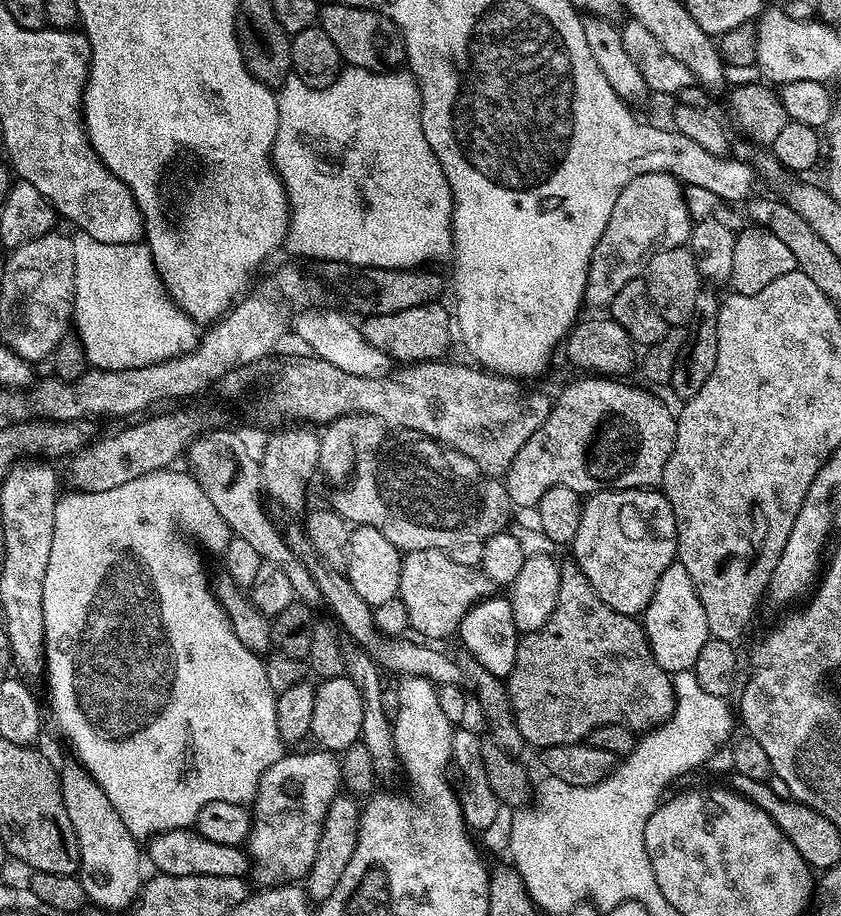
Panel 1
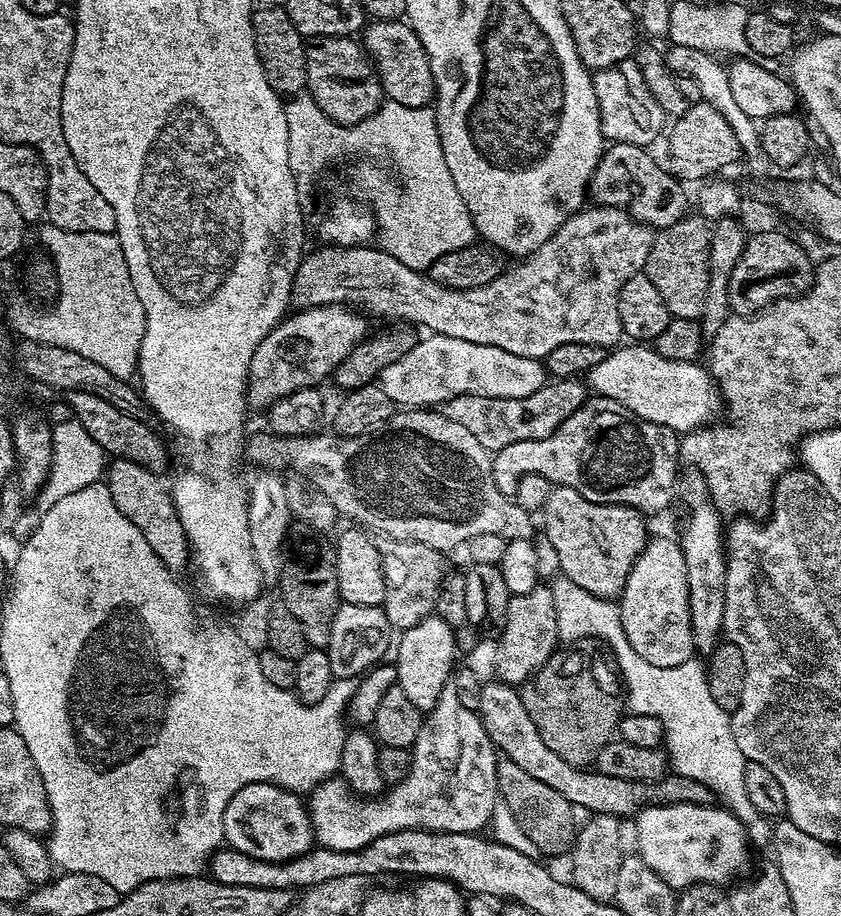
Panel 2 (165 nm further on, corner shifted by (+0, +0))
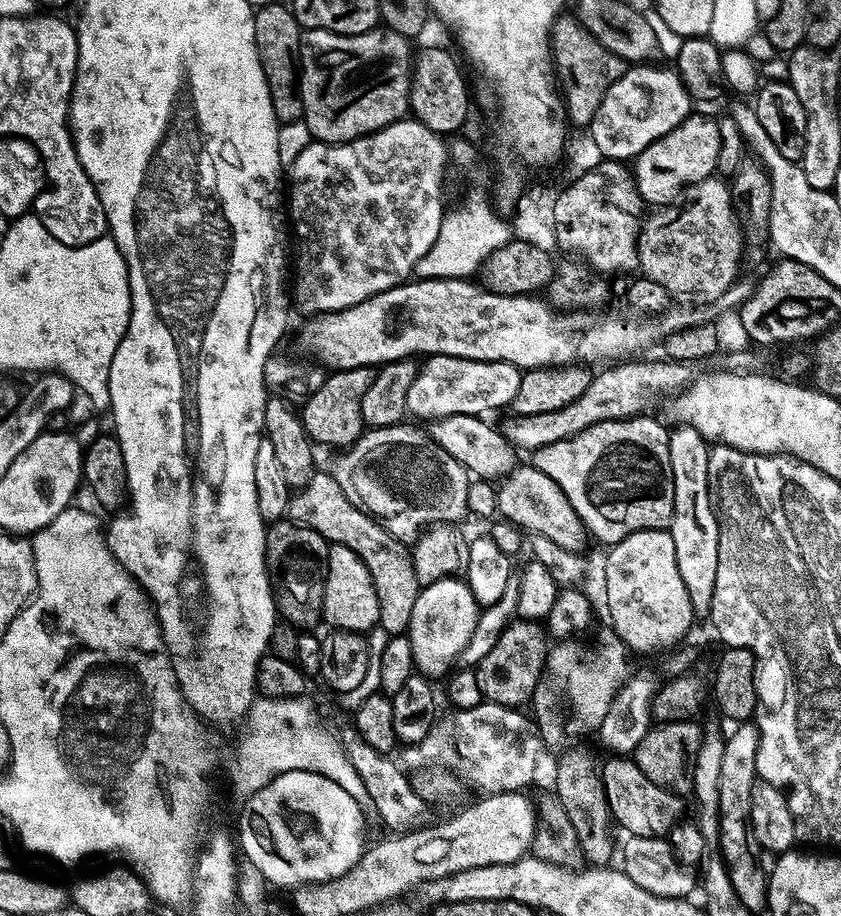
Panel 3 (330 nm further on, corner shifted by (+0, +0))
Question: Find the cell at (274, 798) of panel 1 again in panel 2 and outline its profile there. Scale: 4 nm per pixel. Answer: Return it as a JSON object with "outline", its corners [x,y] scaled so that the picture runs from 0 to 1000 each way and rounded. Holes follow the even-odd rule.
{"outline":[[[534,745],[526,749],[526,758],[514,776],[504,782],[504,790],[495,811],[488,818],[491,837],[479,854],[463,859],[460,864],[446,871],[434,871],[417,862],[411,862],[408,850],[385,852],[370,861],[364,881],[371,898],[371,912],[375,920],[383,926],[402,928],[426,928],[440,924],[447,915],[457,910],[493,904],[507,908],[560,908],[570,909],[581,903],[585,885],[592,872],[590,858],[590,835],[592,818],[585,813],[578,801],[576,789],[567,778],[554,775],[554,770],[545,762],[545,749]]]}

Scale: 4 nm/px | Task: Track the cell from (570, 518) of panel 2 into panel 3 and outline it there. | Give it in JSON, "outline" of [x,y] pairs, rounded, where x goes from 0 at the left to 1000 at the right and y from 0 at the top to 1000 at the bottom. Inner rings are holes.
{"outline":[[[620,505],[609,511],[593,525],[595,534],[587,537],[587,555],[598,567],[617,574],[624,582],[637,581],[639,586],[647,586],[675,602],[686,602],[690,593],[697,590],[694,571],[687,566],[683,552],[678,552],[678,544],[668,539],[668,535],[644,513],[640,513],[631,505]]]}

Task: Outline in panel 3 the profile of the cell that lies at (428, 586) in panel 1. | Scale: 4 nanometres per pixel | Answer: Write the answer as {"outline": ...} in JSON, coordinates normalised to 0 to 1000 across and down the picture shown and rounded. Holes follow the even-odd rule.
{"outline":[[[379,513],[372,514],[346,538],[341,562],[354,572],[378,579],[378,583],[383,583],[395,594],[410,594],[413,598],[421,600],[426,609],[430,609],[435,622],[440,622],[447,641],[452,658],[451,684],[463,692],[484,691],[488,670],[492,670],[492,657],[502,641],[501,630],[493,624],[491,604],[486,595],[470,590],[448,564],[429,555],[400,525],[398,519],[390,516],[389,520]]]}

